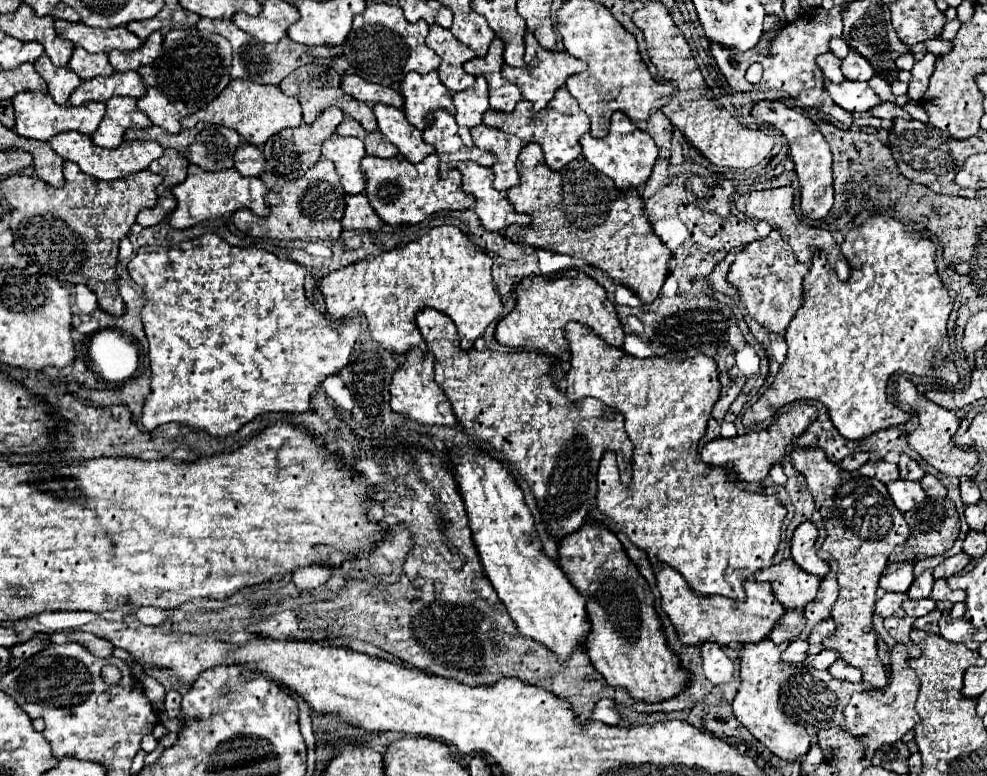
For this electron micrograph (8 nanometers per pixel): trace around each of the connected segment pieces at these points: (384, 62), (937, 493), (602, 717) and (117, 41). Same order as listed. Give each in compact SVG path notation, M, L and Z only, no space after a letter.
M368 4L362 14L354 18L354 26L344 42L344 56L354 72L366 82L382 84L382 86L400 86L408 72L432 72L438 68L440 58L426 46L428 24L418 20L410 24L404 18L404 12L396 4Z
M926 474L922 480L920 480L924 492L930 496L930 498L944 498L946 496L946 486L932 474Z
M602 698L592 712L592 720L600 720L600 722L610 724L610 726L620 724L620 712L618 712L616 702L610 698Z
M54 20L56 34L74 42L76 46L86 48L88 52L110 52L110 50L136 50L140 48L140 38L132 36L124 26L118 28L90 28L82 22Z

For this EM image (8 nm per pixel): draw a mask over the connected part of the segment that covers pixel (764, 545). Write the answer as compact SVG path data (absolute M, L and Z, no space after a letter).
M580 322L566 324L566 340L572 354L566 396L572 402L594 396L604 404L618 408L626 416L626 432L634 444L630 484L622 484L620 480L616 454L606 454L602 458L598 470L598 510L608 514L608 518L648 554L650 562L660 560L678 570L694 592L742 600L744 580L748 580L756 570L772 566L772 558L780 542L780 526L786 518L786 508L776 496L742 490L734 480L728 478L728 470L708 466L700 460L698 442L706 434L710 410L720 398L720 382L714 358L702 354L682 362L656 356L634 358L624 350L606 344L590 326Z

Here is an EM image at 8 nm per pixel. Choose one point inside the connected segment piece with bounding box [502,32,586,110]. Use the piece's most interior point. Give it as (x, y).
(544, 71)

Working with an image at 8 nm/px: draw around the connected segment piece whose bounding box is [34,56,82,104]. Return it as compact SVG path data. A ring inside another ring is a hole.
M40 56L40 60L34 62L36 72L46 80L48 94L54 98L56 104L66 104L70 94L80 86L80 78L70 68L58 68L54 66L48 56Z

